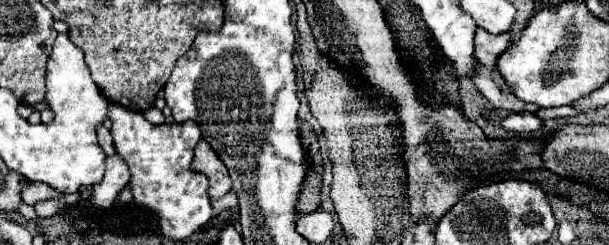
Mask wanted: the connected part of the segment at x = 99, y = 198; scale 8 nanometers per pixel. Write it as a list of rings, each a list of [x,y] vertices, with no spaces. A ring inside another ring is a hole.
[[[120,154],[108,156],[104,178],[98,186],[94,186],[90,202],[98,208],[110,208],[118,200],[118,194],[128,184],[128,180],[130,180],[130,170],[122,160],[122,156]]]

